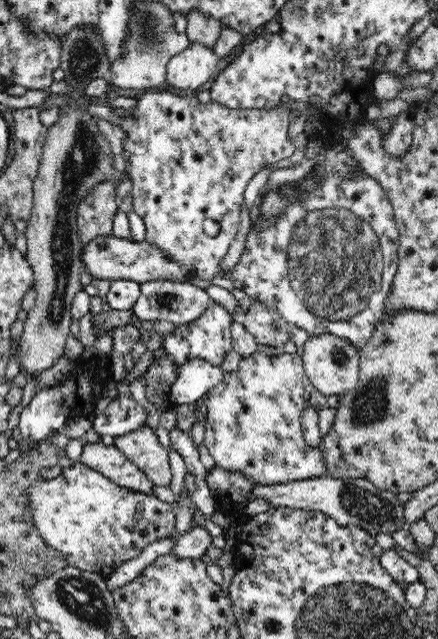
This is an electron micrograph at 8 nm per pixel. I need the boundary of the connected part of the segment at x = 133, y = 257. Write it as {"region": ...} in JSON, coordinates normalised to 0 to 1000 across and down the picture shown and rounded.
{"region":[[[253,366],[226,369],[189,383],[183,415],[187,424],[199,424],[212,437],[249,441],[279,438],[329,444],[356,438],[386,438],[420,443],[422,433],[429,433],[420,430],[420,421],[374,405],[374,396],[365,396],[354,385],[333,382],[331,377],[311,380],[297,374],[258,371]]]}

